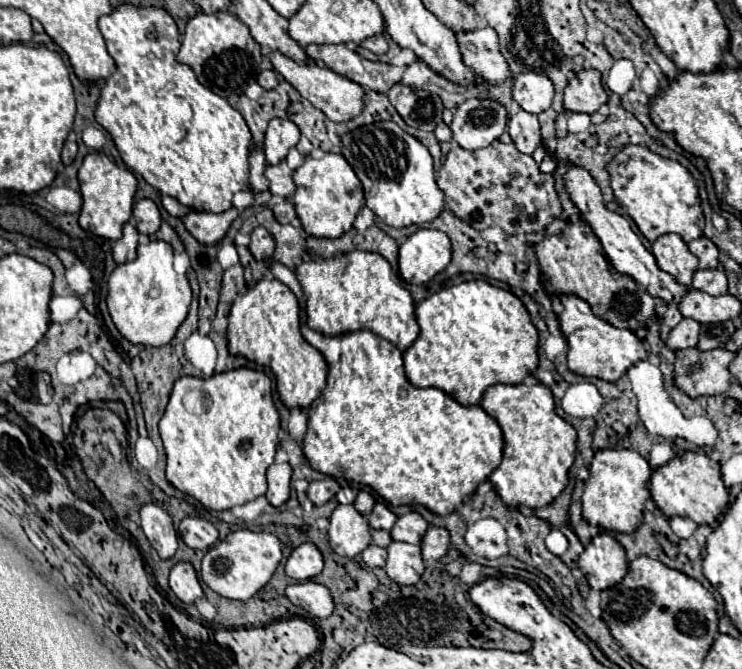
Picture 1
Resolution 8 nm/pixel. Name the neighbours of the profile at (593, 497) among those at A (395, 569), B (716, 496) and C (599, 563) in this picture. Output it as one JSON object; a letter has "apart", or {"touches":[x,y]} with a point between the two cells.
{"A":"apart","B":{"touches":[647,485]},"C":{"touches":[604,530]}}

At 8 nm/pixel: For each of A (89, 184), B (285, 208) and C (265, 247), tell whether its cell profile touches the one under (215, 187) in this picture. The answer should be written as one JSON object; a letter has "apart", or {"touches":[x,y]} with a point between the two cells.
{"A":{"touches":[129,169]},"B":"apart","C":"apart"}

